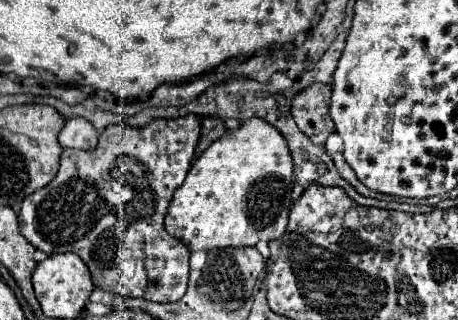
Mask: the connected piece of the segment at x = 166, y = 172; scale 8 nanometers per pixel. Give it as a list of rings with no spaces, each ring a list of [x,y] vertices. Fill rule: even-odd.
[[[185,116],[177,120],[155,120],[139,130],[107,126],[93,150],[64,148],[57,176],[45,188],[21,202],[21,234],[45,254],[55,254],[57,248],[69,248],[69,252],[77,254],[87,264],[91,280],[99,288],[153,302],[179,300],[187,290],[189,250],[181,240],[165,232],[163,218],[167,214],[171,194],[183,184],[191,168],[199,132],[201,124],[197,116]]]

